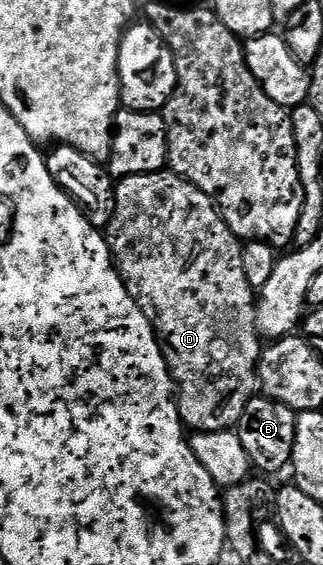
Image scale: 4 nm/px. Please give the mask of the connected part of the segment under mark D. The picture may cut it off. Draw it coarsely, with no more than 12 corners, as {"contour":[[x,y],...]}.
{"contour":[[120,179],[107,227],[181,421],[259,390],[242,239],[198,186]]}

